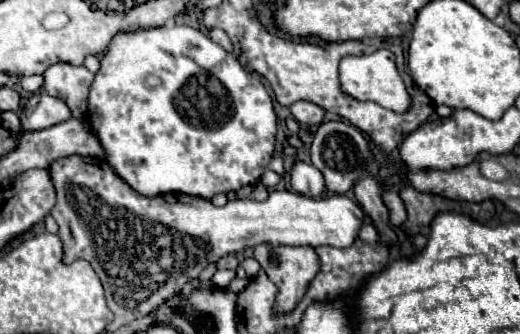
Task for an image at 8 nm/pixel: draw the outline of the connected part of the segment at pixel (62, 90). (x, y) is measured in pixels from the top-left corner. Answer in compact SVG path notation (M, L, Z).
M70 63L50 65L42 75L44 75L42 89L50 95L62 97L72 109L72 115L84 119L88 87L94 81L94 75L84 65L70 65Z

